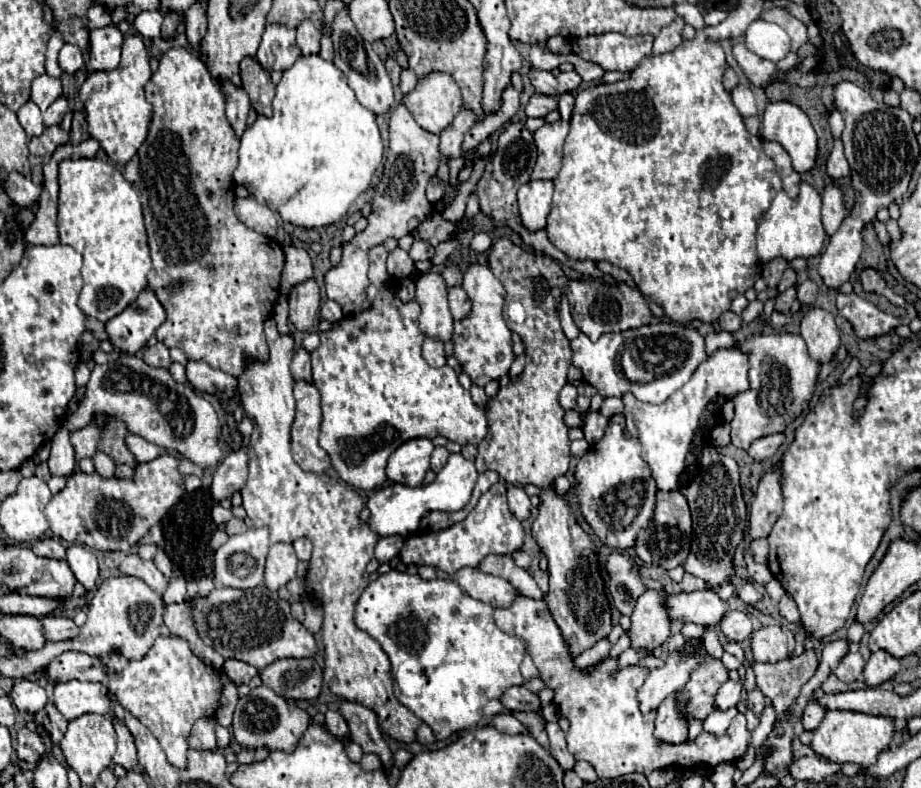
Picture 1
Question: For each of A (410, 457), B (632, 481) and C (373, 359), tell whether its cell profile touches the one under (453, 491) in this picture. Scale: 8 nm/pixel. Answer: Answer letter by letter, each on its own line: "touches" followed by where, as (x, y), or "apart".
A: touches (408, 484)
B: apart
C: touches (376, 488)

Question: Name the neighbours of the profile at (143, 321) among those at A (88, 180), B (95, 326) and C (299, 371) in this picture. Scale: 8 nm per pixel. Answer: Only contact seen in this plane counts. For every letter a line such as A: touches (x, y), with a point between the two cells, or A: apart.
A: touches (128, 305)
B: touches (106, 331)
C: apart

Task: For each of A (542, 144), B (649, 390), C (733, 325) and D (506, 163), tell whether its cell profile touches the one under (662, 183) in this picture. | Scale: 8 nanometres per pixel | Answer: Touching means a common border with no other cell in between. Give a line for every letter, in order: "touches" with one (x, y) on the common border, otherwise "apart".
A: touches (562, 150)
B: touches (677, 322)
C: touches (722, 313)
D: touches (563, 251)

